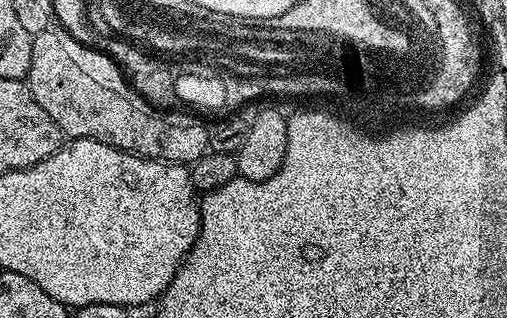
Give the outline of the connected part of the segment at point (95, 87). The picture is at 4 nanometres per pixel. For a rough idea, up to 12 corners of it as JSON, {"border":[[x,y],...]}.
{"border":[[60,26],[27,83],[66,137],[192,166],[203,121],[150,104]]}

